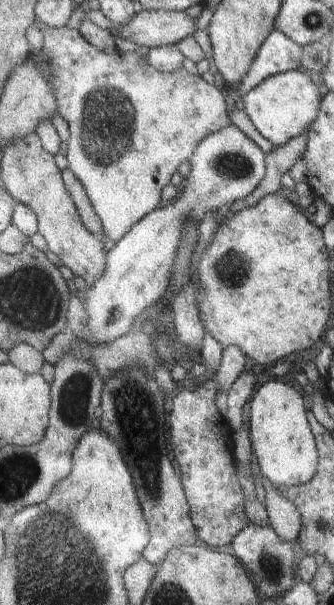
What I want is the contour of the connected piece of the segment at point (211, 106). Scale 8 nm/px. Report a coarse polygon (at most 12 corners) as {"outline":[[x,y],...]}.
{"outline":[[40,27],[65,158],[116,243],[227,93]]}

